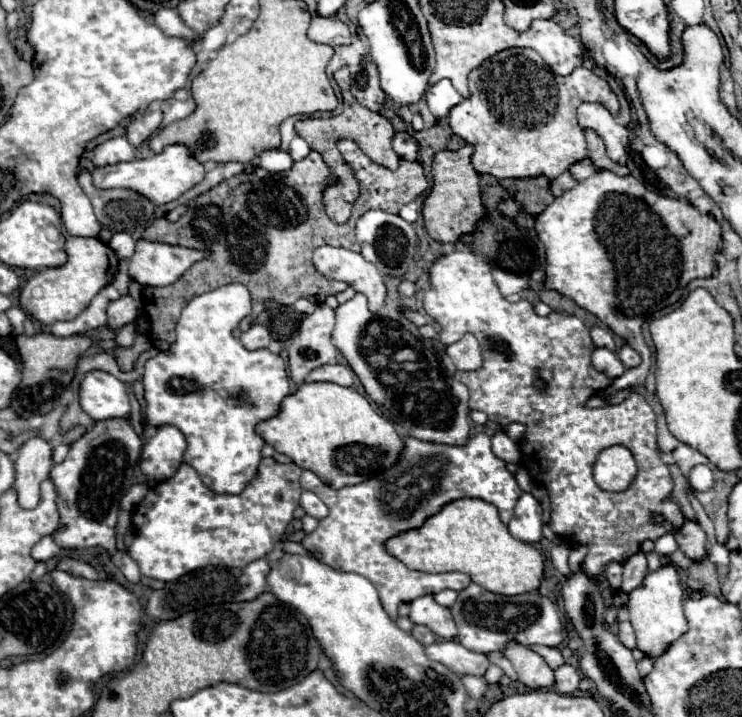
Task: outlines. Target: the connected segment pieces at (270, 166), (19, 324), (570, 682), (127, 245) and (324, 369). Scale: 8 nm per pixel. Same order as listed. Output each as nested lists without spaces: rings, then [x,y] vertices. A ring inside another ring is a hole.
[[[271,149],[271,151],[263,151],[261,153],[261,163],[259,163],[263,169],[267,171],[273,171],[273,173],[281,173],[281,171],[287,171],[291,169],[293,165],[293,159],[287,151],[281,151],[281,149]]]
[[[11,307],[11,309],[7,309],[5,313],[7,313],[7,317],[9,317],[11,325],[13,325],[13,333],[15,333],[15,335],[21,335],[21,333],[23,333],[23,321],[25,321],[27,313],[25,313],[21,307]]]
[[[561,665],[555,669],[555,691],[563,695],[571,695],[577,691],[581,681],[581,671],[573,665]]]
[[[115,233],[109,241],[109,247],[121,257],[121,259],[127,259],[133,255],[133,249],[135,249],[135,241],[129,233]]]
[[[341,363],[321,365],[319,369],[313,369],[307,375],[307,383],[313,383],[313,381],[331,381],[331,383],[349,387],[353,383],[353,371],[349,365],[341,365]]]

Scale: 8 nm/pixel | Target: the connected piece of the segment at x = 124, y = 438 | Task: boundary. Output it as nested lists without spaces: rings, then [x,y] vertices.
[[[127,417],[97,421],[79,441],[71,445],[65,461],[51,469],[51,479],[59,493],[59,513],[63,525],[63,529],[55,535],[57,545],[63,549],[103,547],[113,565],[117,565],[131,583],[141,581],[139,565],[129,557],[129,553],[117,547],[115,527],[119,501],[135,481],[135,465],[145,441],[147,437],[139,435]]]

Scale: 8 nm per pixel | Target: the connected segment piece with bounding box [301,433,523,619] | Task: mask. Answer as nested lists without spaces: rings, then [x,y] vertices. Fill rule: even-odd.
[[[479,433],[475,437],[469,439],[467,445],[463,447],[453,447],[453,445],[437,445],[437,443],[425,443],[419,439],[405,439],[405,449],[401,453],[399,465],[397,465],[397,477],[389,477],[389,479],[371,479],[359,485],[351,485],[351,487],[343,487],[343,489],[331,489],[329,485],[325,485],[313,471],[303,471],[301,475],[301,487],[307,491],[313,491],[321,497],[321,501],[329,507],[329,515],[325,519],[319,521],[319,527],[309,533],[303,539],[303,545],[307,549],[319,549],[319,561],[327,563],[333,569],[341,569],[341,571],[351,571],[351,573],[359,573],[365,579],[369,579],[375,589],[379,591],[379,599],[381,605],[385,609],[385,613],[391,619],[397,619],[397,607],[399,603],[411,603],[413,599],[421,597],[421,595],[433,595],[439,593],[443,589],[455,589],[461,591],[465,589],[471,579],[467,579],[465,573],[439,573],[439,575],[431,575],[431,573],[421,573],[421,571],[411,571],[407,569],[399,559],[391,557],[385,549],[383,543],[385,539],[397,535],[403,529],[411,529],[411,527],[419,527],[423,525],[423,521],[431,515],[435,515],[445,503],[461,499],[461,497],[477,497],[483,501],[489,501],[491,505],[497,507],[501,521],[507,525],[509,519],[513,517],[513,509],[517,499],[521,497],[521,489],[515,481],[515,477],[507,471],[505,461],[499,459],[493,451],[491,451],[491,439],[485,433]]]

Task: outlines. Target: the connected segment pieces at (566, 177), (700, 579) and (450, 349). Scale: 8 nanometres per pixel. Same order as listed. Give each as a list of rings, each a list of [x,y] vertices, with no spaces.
[[[565,171],[561,173],[557,179],[551,181],[551,193],[555,193],[555,197],[563,195],[567,189],[575,187],[575,177],[571,175],[571,171]]]
[[[709,559],[691,561],[689,571],[687,571],[687,585],[689,585],[693,591],[713,593],[713,595],[721,597],[719,581],[717,581],[717,571],[715,571],[715,565],[713,565]]]
[[[465,335],[453,345],[447,345],[447,355],[453,359],[459,371],[475,371],[483,365],[483,353],[479,349],[479,341],[471,335]]]

